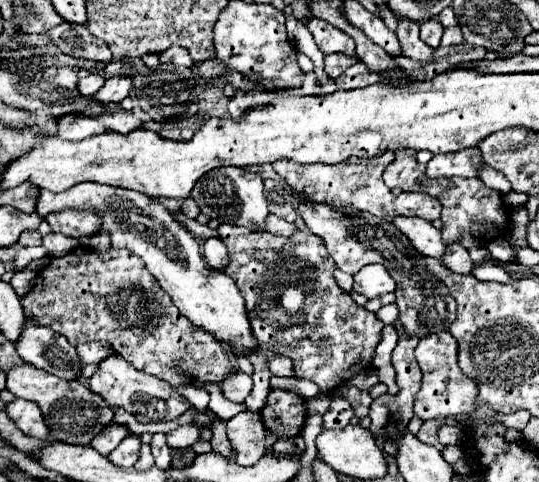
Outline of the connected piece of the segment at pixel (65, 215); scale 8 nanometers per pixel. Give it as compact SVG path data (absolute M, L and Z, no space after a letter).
M61 210L51 212L45 216L53 232L79 238L79 236L91 236L101 226L101 216L97 216L93 210Z

